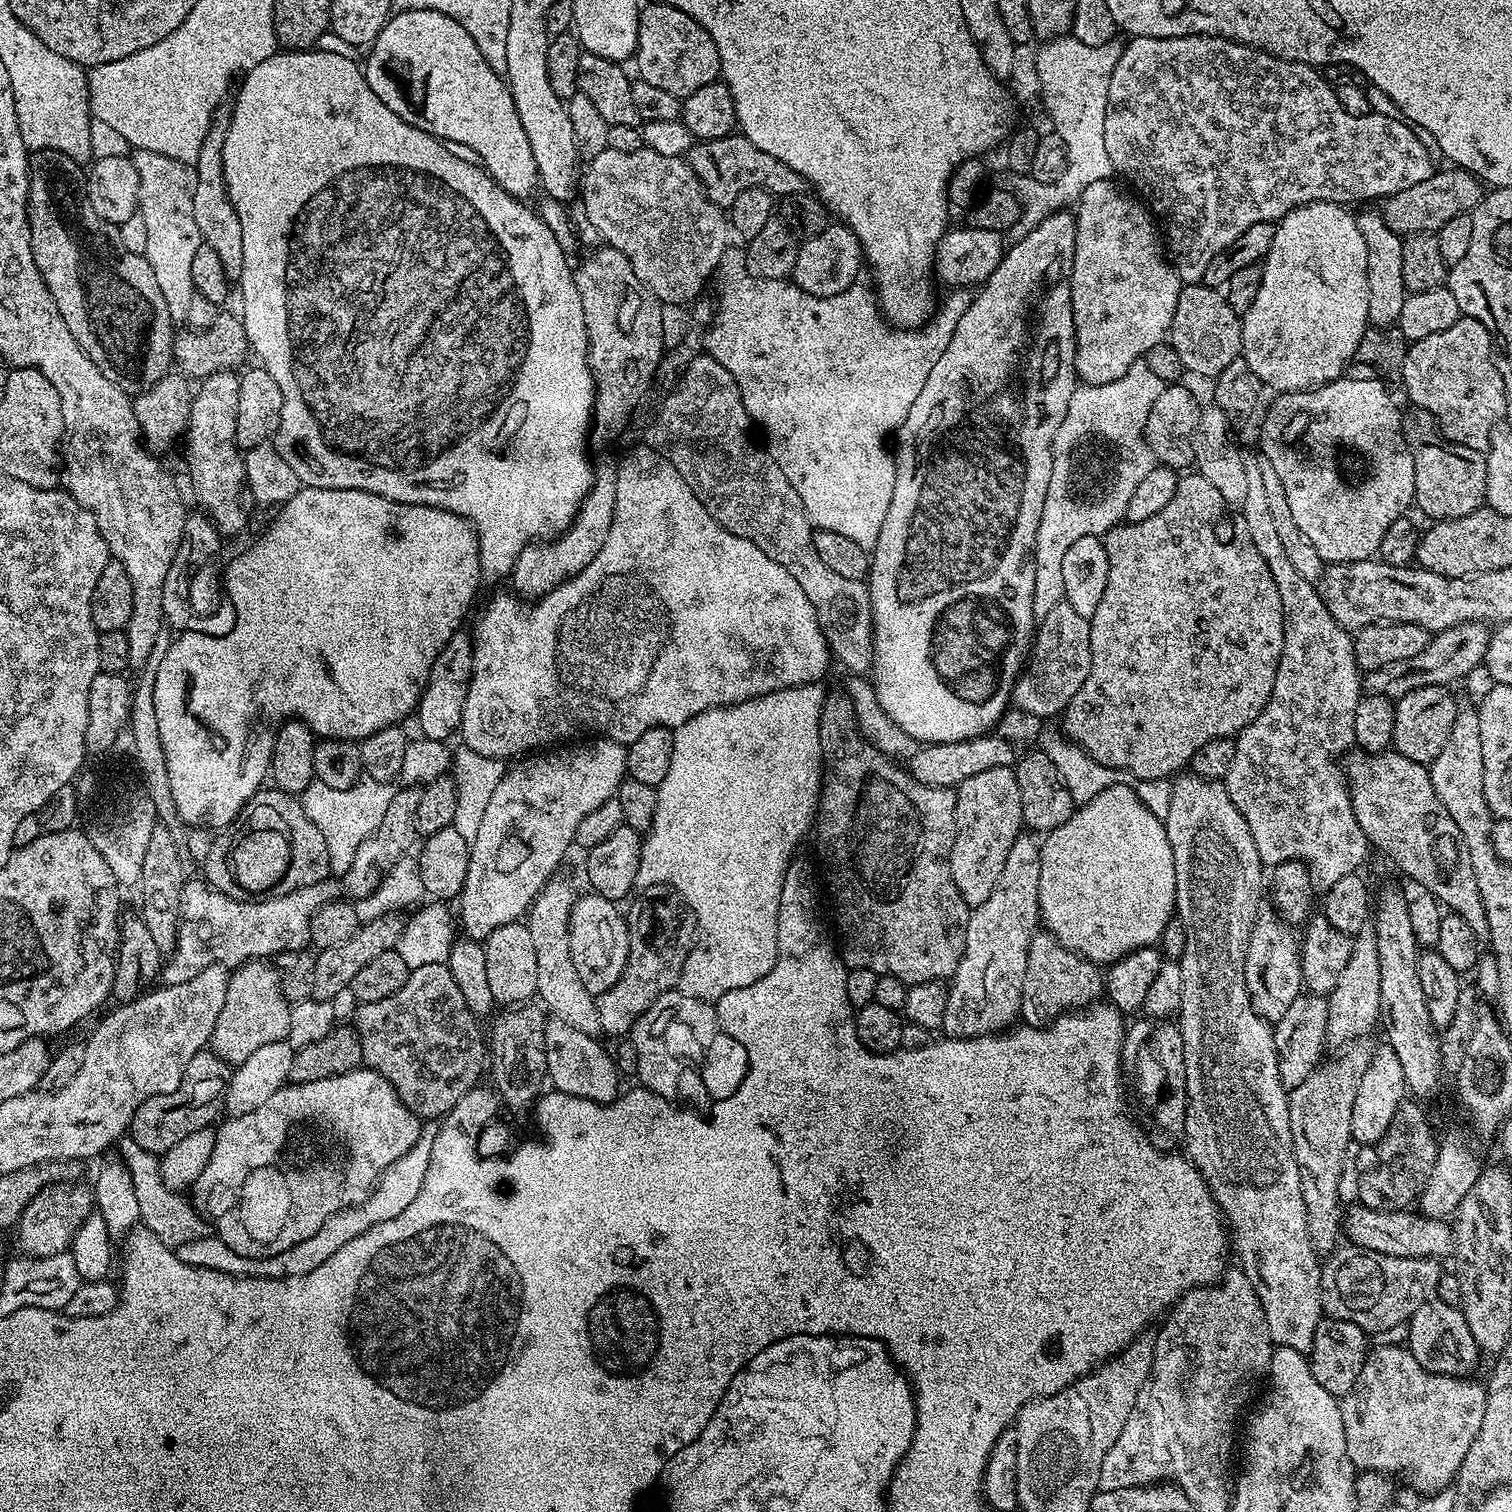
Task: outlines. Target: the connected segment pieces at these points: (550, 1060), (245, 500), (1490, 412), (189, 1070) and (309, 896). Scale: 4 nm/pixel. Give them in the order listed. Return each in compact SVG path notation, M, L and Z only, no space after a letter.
M555 1018L546 1019L546 1066L548 1067L547 1079L552 1080L551 1087L558 1092L574 1094L578 1098L590 1098L599 1104L609 1104L621 1095L622 1077L616 1069L616 1062L611 1051L608 1052L600 1045L601 1041L590 1034L582 1034L582 1030L574 1030L565 1020Z
M235 371L215 372L199 381L200 389L195 389L192 397L192 409L188 419L188 476L192 479L192 492L201 504L203 515L212 521L221 537L236 536L248 524L252 516L254 501L250 494L250 486L246 482L246 466L242 450L236 444L238 434L238 382L239 375Z
M1461 315L1460 320L1447 330L1411 341L1400 380L1402 385L1404 384L1405 394L1412 399L1411 403L1432 415L1440 435L1445 440L1458 446L1470 446L1470 450L1487 453L1490 434L1494 426L1505 419L1504 411L1510 404L1510 397L1504 393L1502 374L1498 374L1496 369L1492 335L1486 330L1486 326L1482 326L1482 322Z
M205 1050L194 1054L194 1058L190 1058L182 1074L182 1082L178 1090L170 1094L151 1096L145 1104L138 1106L138 1114L134 1114L132 1119L131 1140L138 1142L142 1150L163 1154L187 1135L207 1129L212 1124L211 1120L222 1112L229 1075L229 1064L215 1052Z
M336 878L323 880L314 886L302 886L285 896L255 900L235 900L200 880L189 879L182 890L176 945L162 964L165 985L190 982L190 978L202 974L206 966L220 964L231 970L248 960L274 958L280 952L307 949L314 914L323 904L329 904L341 895L341 881Z

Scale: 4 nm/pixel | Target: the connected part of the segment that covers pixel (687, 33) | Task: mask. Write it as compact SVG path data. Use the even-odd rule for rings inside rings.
M666 2L645 3L641 7L635 62L640 71L637 72L639 79L681 98L694 94L694 90L702 90L702 86L717 83L720 76L720 59L714 38L710 38L690 14Z

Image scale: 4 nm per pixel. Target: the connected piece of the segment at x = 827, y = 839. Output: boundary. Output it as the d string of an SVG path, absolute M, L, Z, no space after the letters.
M829 691L824 697L824 709L820 715L820 754L822 757L822 787L820 799L814 817L814 836L816 848L820 851L820 860L828 871L828 888L832 891L832 900L836 903L836 924L840 927L838 940L842 945L842 955L849 968L874 970L877 976L893 976L909 986L930 982L947 981L958 970L964 957L966 946L966 926L970 909L968 903L958 894L954 878L950 874L950 850L956 837L956 793L951 788L928 786L914 778L903 763L895 764L880 748L864 740L860 733L860 724L856 721L856 704L844 692Z

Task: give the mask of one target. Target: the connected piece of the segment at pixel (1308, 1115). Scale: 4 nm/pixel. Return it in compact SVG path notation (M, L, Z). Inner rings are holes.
M1371 1039L1351 1040L1335 1053L1336 1057L1325 1059L1320 1067L1302 1082L1302 1086L1288 1092L1290 1110L1290 1138L1294 1142L1294 1154L1302 1182L1302 1202L1306 1202L1306 1230L1310 1230L1310 1242L1318 1254L1331 1254L1342 1240L1342 1207L1340 1208L1340 1175L1344 1172L1344 1159L1348 1156L1348 1143L1354 1140L1354 1113L1360 1089L1365 1087L1364 1075L1372 1064Z

